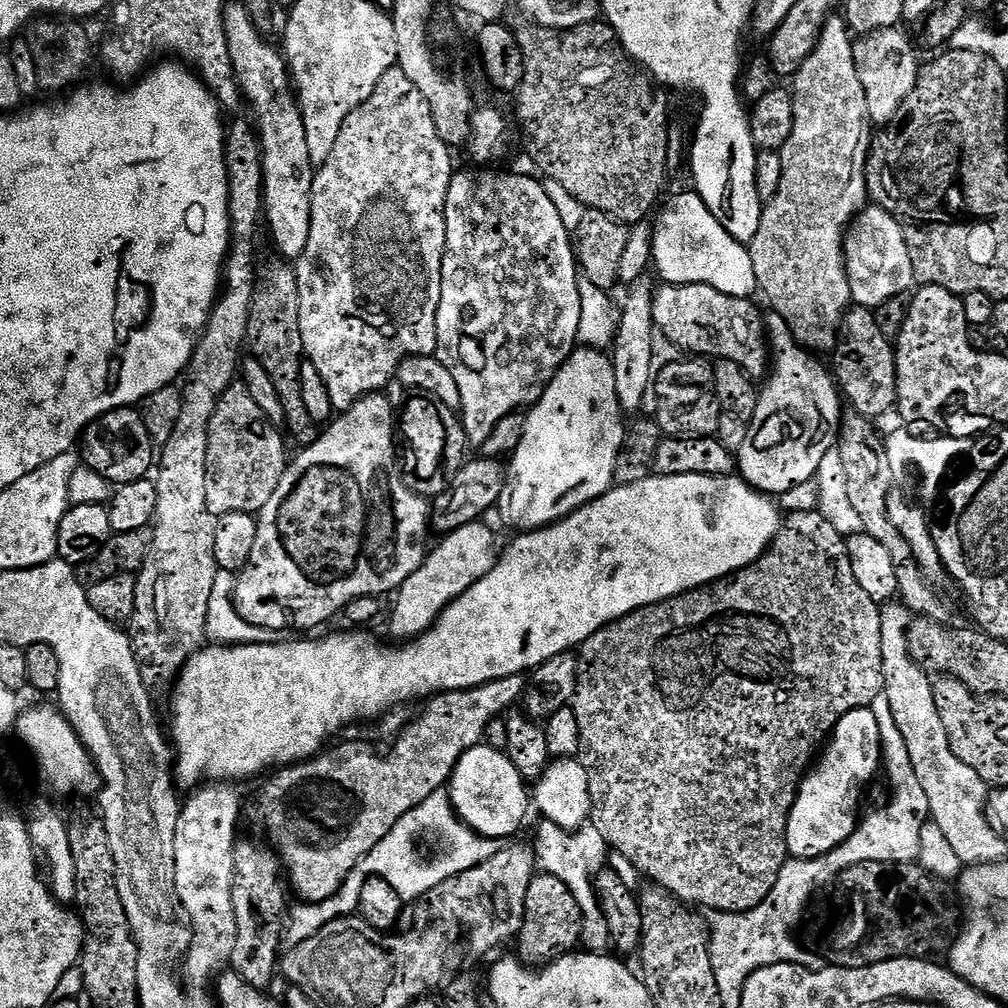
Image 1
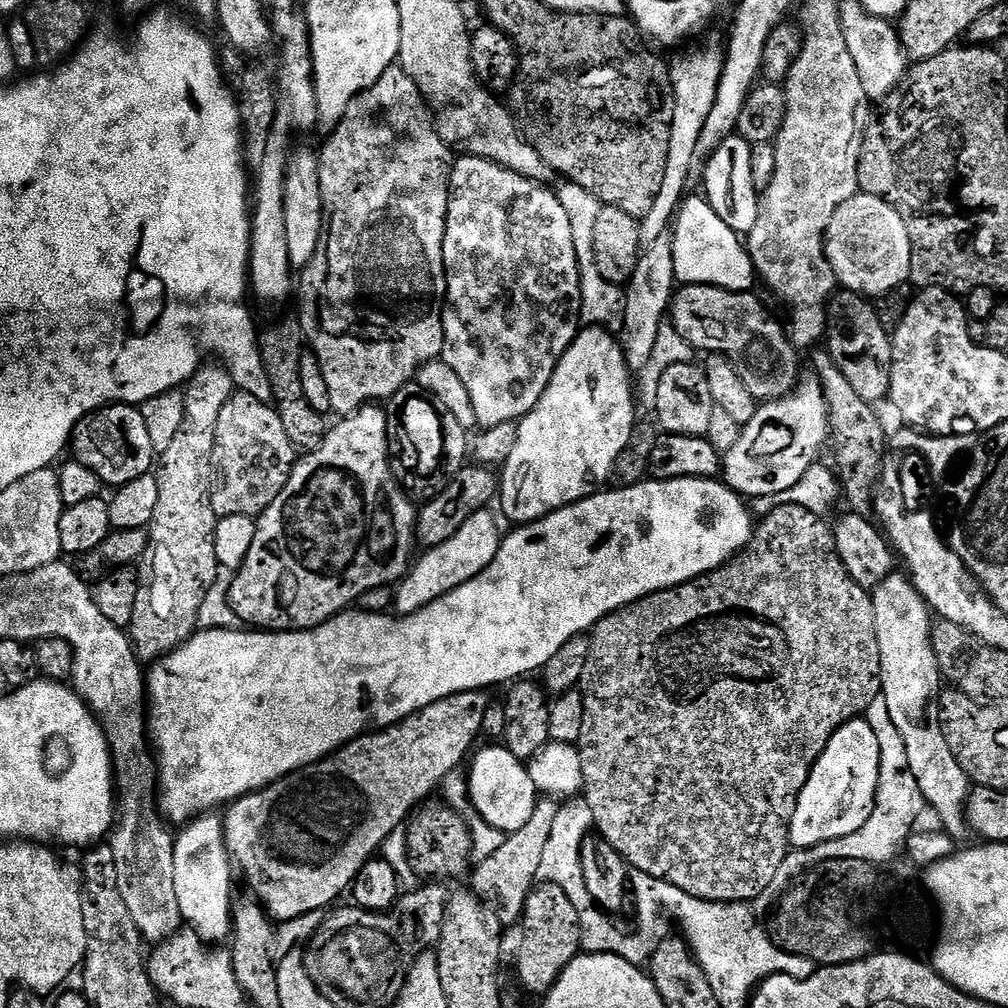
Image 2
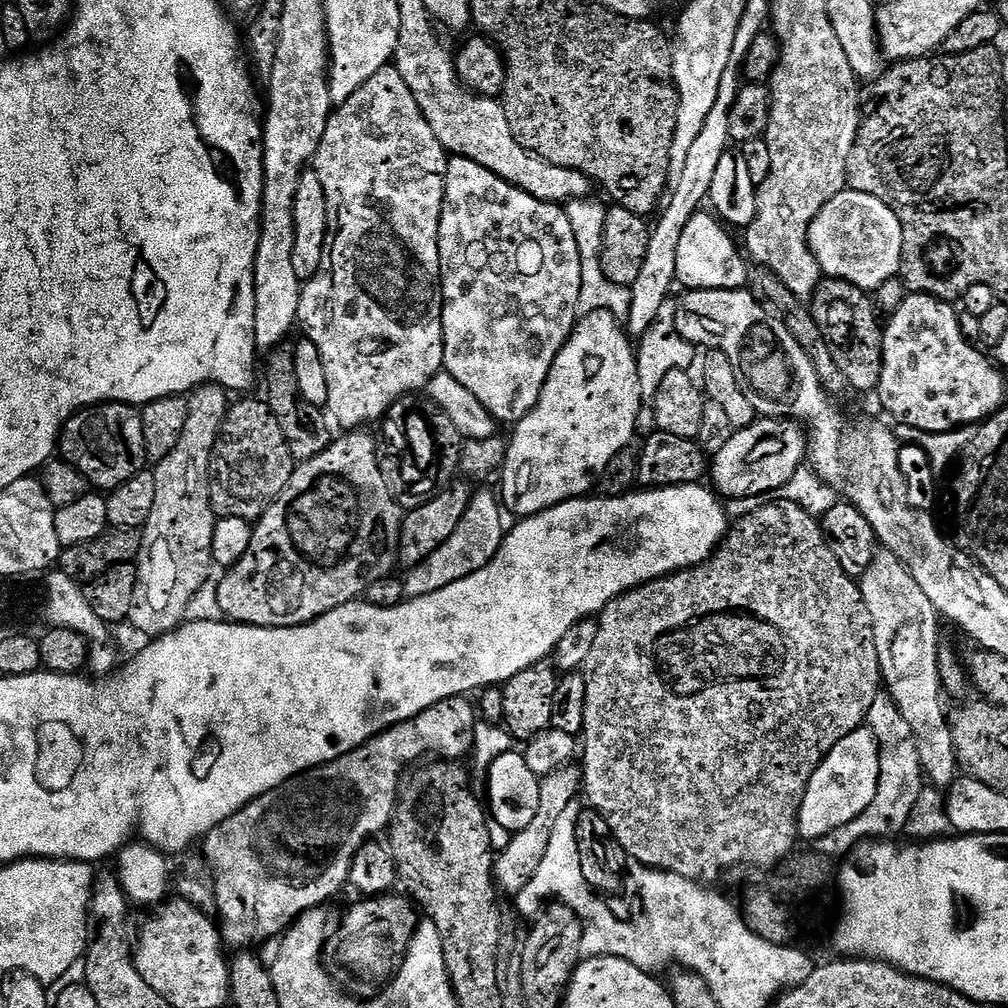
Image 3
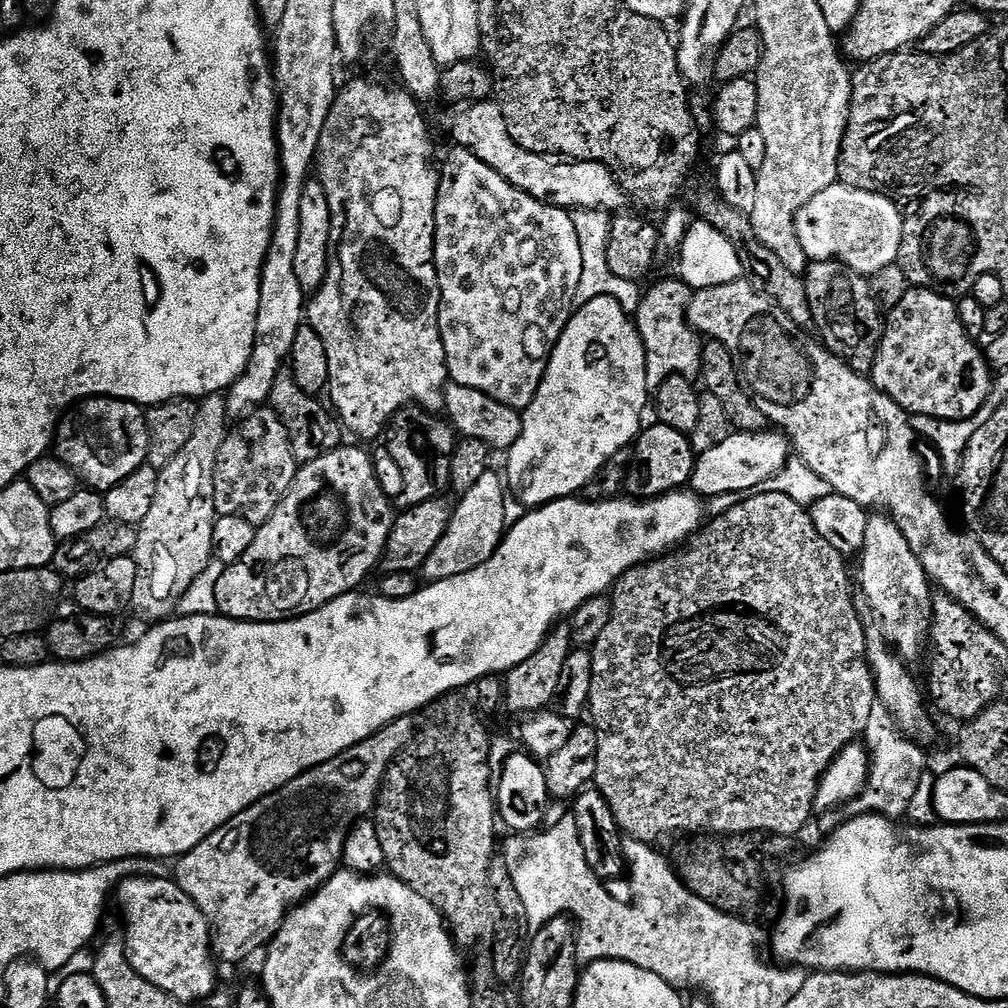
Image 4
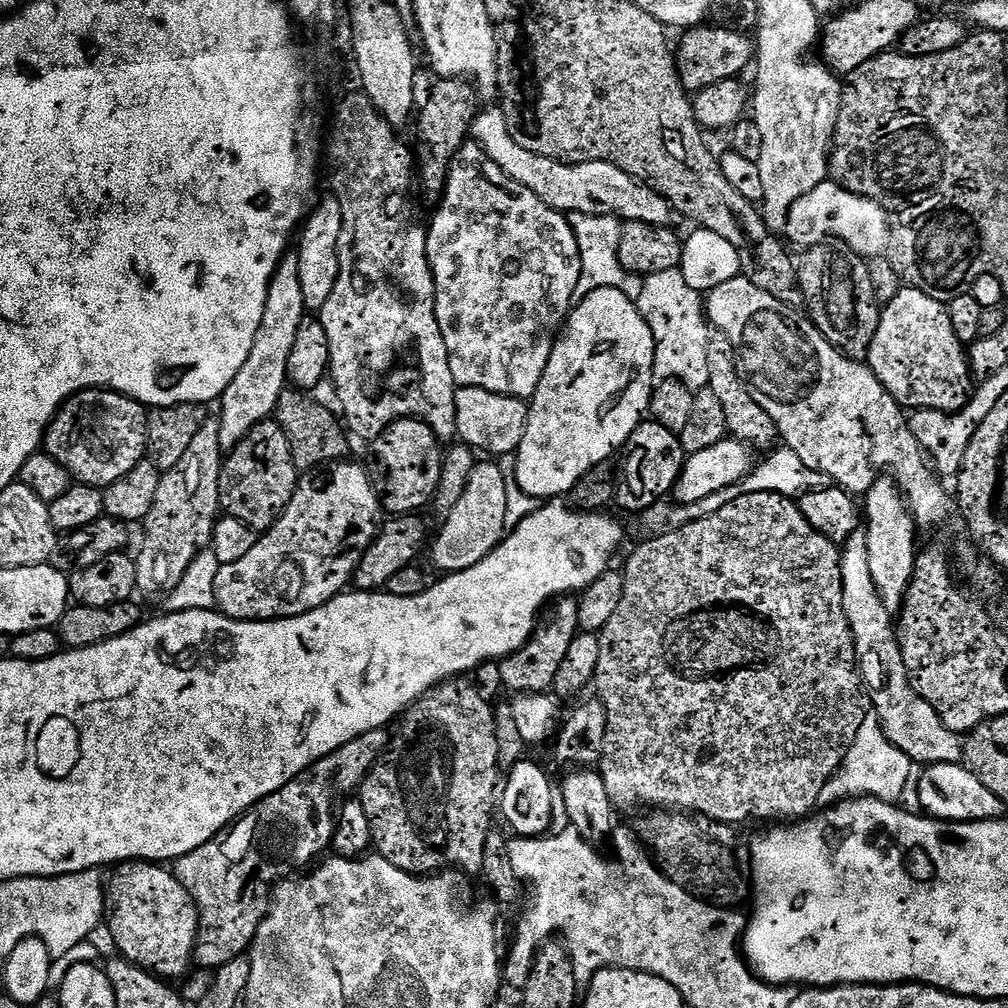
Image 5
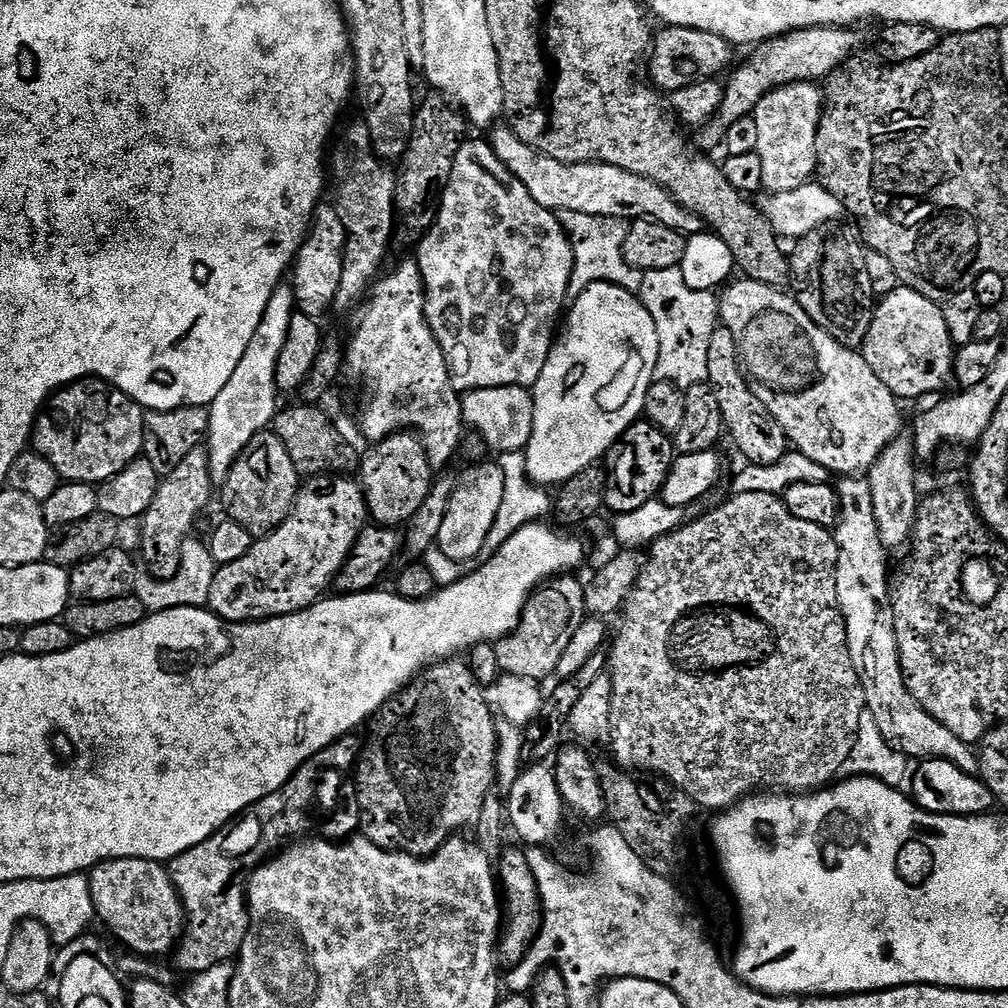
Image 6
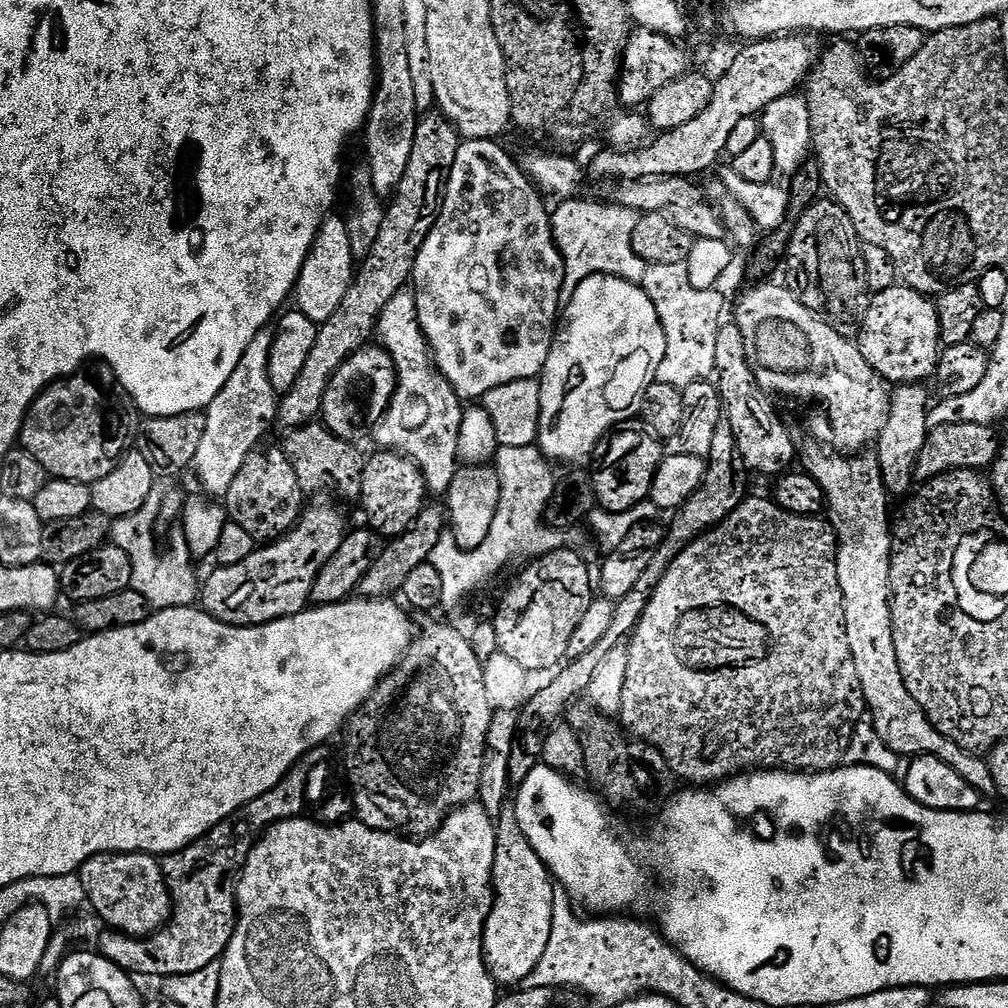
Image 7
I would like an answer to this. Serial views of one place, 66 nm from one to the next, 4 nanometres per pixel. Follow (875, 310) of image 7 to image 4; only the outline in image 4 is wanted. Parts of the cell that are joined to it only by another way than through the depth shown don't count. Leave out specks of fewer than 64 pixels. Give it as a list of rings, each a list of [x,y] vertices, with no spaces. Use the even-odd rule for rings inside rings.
[[[910,290],[887,313],[882,324],[880,349],[876,351],[876,361],[870,379],[880,391],[888,395],[891,403],[897,404],[903,412],[912,416],[929,416],[932,420],[962,421],[975,417],[988,400],[988,391],[994,388],[994,376],[990,365],[967,336],[965,325],[958,319],[958,308],[951,299],[939,292]]]

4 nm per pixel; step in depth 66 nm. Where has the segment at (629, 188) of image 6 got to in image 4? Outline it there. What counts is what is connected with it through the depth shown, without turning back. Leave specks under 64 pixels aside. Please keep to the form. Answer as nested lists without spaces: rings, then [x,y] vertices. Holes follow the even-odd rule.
[[[472,102],[465,108],[468,109],[458,113],[452,120],[455,143],[473,152],[479,160],[486,162],[486,166],[490,166],[490,170],[502,174],[502,178],[506,178],[506,182],[518,190],[530,194],[543,204],[553,204],[565,210],[616,214],[627,209],[624,207],[630,204],[630,197],[621,188],[615,172],[606,165],[596,164],[593,160],[557,162],[551,156],[542,156],[518,146],[518,142],[510,138],[506,118],[500,105],[495,102]]]

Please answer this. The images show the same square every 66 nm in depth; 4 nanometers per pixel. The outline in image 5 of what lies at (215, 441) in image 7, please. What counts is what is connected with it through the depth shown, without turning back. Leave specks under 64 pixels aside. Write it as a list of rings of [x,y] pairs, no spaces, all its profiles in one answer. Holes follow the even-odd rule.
[[[288,254],[277,265],[276,272],[272,275],[266,304],[262,310],[262,324],[258,326],[254,346],[250,346],[250,358],[246,358],[242,370],[234,374],[234,382],[226,386],[223,396],[218,401],[221,449],[231,450],[242,438],[246,438],[246,434],[254,425],[261,424],[275,413],[278,398],[288,384],[288,363],[290,350],[294,350],[294,337],[298,334],[298,326],[305,318],[302,282],[298,282],[298,262],[295,255]]]

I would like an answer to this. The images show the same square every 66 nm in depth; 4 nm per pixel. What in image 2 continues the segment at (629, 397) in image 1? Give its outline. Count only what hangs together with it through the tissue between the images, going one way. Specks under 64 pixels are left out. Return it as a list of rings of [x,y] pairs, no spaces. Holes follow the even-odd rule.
[[[659,240],[647,245],[638,257],[634,274],[624,286],[623,293],[623,313],[620,320],[622,328],[618,331],[618,339],[629,371],[639,372],[650,360],[655,341],[662,332],[662,318],[664,316],[665,319],[671,307],[675,277],[673,256],[665,243]]]

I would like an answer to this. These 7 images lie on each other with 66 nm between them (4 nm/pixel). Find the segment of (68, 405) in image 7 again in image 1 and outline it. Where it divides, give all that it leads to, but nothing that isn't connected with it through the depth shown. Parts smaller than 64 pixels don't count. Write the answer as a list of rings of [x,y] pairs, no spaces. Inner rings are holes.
[[[132,406],[102,414],[85,428],[82,437],[83,463],[90,470],[98,470],[98,474],[102,474],[102,478],[106,478],[113,486],[145,479],[154,468],[152,451],[154,445],[150,434],[146,434],[140,413]]]

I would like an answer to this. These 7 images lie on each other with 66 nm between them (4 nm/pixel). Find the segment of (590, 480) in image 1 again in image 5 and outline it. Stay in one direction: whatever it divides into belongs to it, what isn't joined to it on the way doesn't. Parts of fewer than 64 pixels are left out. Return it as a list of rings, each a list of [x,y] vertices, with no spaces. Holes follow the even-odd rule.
[[[596,288],[584,301],[568,313],[566,327],[559,333],[556,345],[552,347],[550,362],[546,362],[546,370],[542,374],[542,382],[538,382],[538,390],[533,394],[528,404],[528,421],[526,422],[526,434],[522,434],[522,442],[516,449],[514,455],[516,460],[516,473],[514,477],[515,487],[527,496],[532,496],[539,502],[548,502],[553,498],[560,498],[560,495],[571,493],[572,488],[580,479],[588,473],[591,468],[598,466],[604,460],[612,460],[614,454],[619,453],[625,447],[630,434],[645,419],[650,408],[650,397],[654,387],[652,375],[652,363],[654,362],[653,338],[650,328],[642,318],[636,302],[631,300],[617,288]]]

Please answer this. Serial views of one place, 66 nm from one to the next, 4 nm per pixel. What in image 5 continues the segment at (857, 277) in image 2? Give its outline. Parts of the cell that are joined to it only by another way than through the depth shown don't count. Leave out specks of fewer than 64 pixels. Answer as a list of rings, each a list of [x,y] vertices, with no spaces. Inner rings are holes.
[[[825,182],[793,201],[788,208],[784,231],[794,243],[804,244],[803,246],[815,246],[828,241],[839,242],[851,255],[880,258],[885,255],[890,244],[888,224],[890,228],[889,213],[885,212],[877,200],[855,196],[835,182]]]

